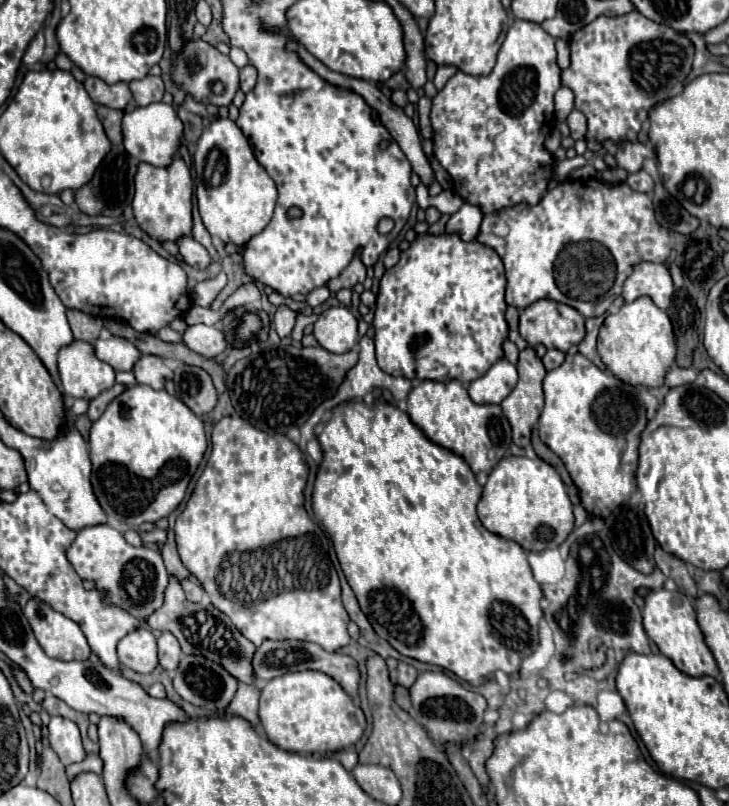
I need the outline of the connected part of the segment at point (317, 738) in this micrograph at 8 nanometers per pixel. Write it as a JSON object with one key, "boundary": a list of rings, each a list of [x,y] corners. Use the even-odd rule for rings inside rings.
{"boundary":[[[315,670],[287,672],[269,680],[261,688],[259,718],[269,740],[287,752],[327,756],[351,748],[365,732],[365,714],[353,704],[353,698],[331,680],[331,676]]]}

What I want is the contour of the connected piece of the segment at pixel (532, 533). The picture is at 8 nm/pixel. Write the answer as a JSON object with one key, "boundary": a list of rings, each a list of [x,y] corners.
{"boundary":[[[509,456],[503,458],[489,474],[487,484],[483,486],[483,496],[477,504],[477,514],[481,524],[493,532],[499,534],[503,538],[515,540],[517,544],[521,544],[523,550],[527,552],[539,552],[545,548],[557,548],[575,528],[573,526],[573,506],[571,500],[567,496],[565,484],[561,480],[561,476],[555,472],[553,466],[549,466],[547,462],[543,462],[541,458],[525,458],[525,456]]]}

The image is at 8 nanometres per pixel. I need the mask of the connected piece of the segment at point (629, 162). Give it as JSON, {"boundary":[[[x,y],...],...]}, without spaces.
{"boundary":[[[623,142],[615,154],[615,160],[619,168],[623,168],[627,174],[639,172],[643,166],[643,160],[647,158],[649,150],[641,142]]]}

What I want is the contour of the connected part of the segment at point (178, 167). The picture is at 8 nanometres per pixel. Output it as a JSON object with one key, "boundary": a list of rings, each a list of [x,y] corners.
{"boundary":[[[177,154],[167,168],[155,168],[141,162],[135,174],[135,198],[133,214],[137,224],[155,240],[179,240],[179,236],[191,234],[191,172],[183,158]]]}

